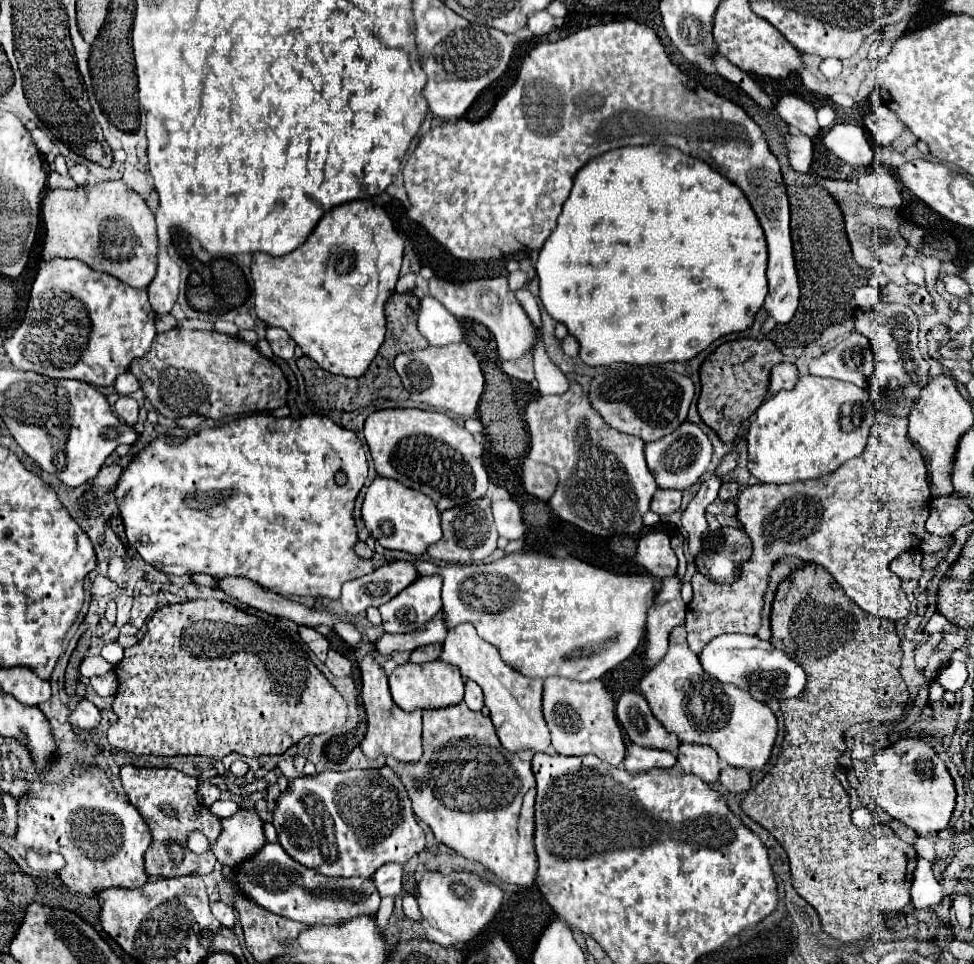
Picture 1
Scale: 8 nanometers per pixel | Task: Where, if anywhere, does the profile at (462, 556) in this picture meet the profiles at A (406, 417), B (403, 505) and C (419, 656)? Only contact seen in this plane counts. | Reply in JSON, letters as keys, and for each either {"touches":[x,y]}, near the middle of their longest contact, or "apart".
{"A":{"touches":[463,503]},"B":{"touches":[441,535]},"C":"apart"}

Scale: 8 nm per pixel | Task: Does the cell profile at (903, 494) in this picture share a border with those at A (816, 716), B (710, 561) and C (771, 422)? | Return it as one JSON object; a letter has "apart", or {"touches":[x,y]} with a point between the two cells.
{"A":{"touches":[847,595]},"B":{"touches":[739,565]},"C":{"touches":[830,472]}}

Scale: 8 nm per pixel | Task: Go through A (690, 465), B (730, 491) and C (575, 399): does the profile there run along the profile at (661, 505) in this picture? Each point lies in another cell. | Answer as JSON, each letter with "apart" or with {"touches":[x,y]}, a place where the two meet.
{"A":{"touches":[671,488]},"B":"apart","C":{"touches":[651,498]}}

